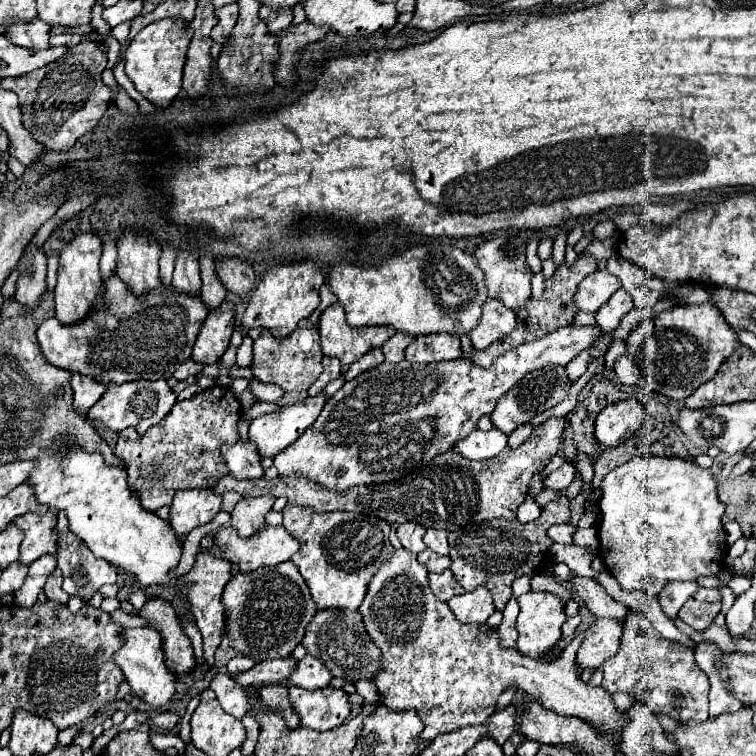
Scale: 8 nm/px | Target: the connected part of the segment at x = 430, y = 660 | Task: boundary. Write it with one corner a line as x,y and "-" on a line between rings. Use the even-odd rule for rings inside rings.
405,548
395,550
391,558
387,558
387,562
383,562
383,566
375,572
375,576
367,586
367,594
359,606
359,612
363,614
365,628
371,640
383,652
383,668
375,678
381,702
391,710
409,710
409,708
417,710
421,722
425,724
419,736
421,740
431,742
439,734
447,734
463,726
475,726
485,722
495,712
495,704
501,692
509,684
515,684
517,688
525,690
531,696
531,700
537,700
543,708
563,716
581,718
589,722
595,730
599,730
599,734
609,734
611,742
615,744
615,752
619,752
617,742
621,738
623,726
627,724
627,716
625,712
617,710
611,696
603,688
591,688
577,676
575,654
577,648
581,646
583,636
573,638
573,642
565,648
563,656
559,656
553,662
525,658
515,648
503,650
499,646
499,636
495,628
489,628
487,624
469,624
469,626
461,624
453,616
449,606
433,596
427,580
427,568
417,562
417,554
411,554

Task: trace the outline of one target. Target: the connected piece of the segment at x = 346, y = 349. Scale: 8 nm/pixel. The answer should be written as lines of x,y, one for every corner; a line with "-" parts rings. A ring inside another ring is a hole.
333,304
321,314
319,334
325,356
335,356
343,364
351,364
367,354
371,348
383,346
383,342
387,342
395,334
395,330
391,330
391,326
347,326
343,308
339,304

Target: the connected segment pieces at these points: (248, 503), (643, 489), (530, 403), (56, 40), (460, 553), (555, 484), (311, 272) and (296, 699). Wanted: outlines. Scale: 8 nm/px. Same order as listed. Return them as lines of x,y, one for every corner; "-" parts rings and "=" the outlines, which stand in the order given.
265,494
259,498
243,498
231,512
231,526
241,538
253,536
265,522
265,514
273,508
275,496
=
637,456
603,478
601,494
599,508
603,518
599,524
599,556
605,562
605,568
619,582
621,590
639,590
653,598
673,580
717,576
725,568
727,536
721,522
725,506
717,496
717,482
711,470
695,466
693,460
=
547,366
547,368
541,368
541,370
535,370
531,374
527,374
525,378
521,378
495,406
493,414
491,414
491,422
495,428
499,428
503,434
511,434
517,426
529,422
533,416
553,408
555,404
559,404
567,392
569,392
569,380
567,380
567,374
565,374
565,368
561,366
=
59,34
59,36
51,36
51,44
53,44
53,46
73,48
73,46
77,46
85,37
85,35
79,34
=
559,496
541,510
541,516
535,522
529,524
521,524
519,520
497,518
449,532
449,558
457,582
465,588
465,592
475,590
477,586
485,586
493,594
495,608
503,612
507,600
511,598
513,580
523,574
533,574
533,568
537,570
541,562
543,570
549,564
547,556
553,546
553,540
549,540
547,528
553,524
567,524
569,518
569,500
565,496
=
565,462
563,466
559,466
555,472
551,472
547,478
545,478
545,488
551,488
551,490
565,490
575,478
575,468
571,462
=
295,262
295,264
277,264
263,274
261,282
255,286
247,310
241,318
243,334
251,328
267,328
275,338
289,336
297,322
309,318
309,314
319,306
319,288
323,286
323,274
313,262
=
291,686
289,700
295,712
299,714
301,724
317,732
325,732
343,724
351,712
349,698
341,688
303,690
303,688

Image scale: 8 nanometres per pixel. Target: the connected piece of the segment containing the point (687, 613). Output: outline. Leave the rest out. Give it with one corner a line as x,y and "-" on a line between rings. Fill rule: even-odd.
701,588
697,594
693,594
679,610
679,618
693,626
697,632
703,632
715,616
721,612
721,594
719,590
707,590

